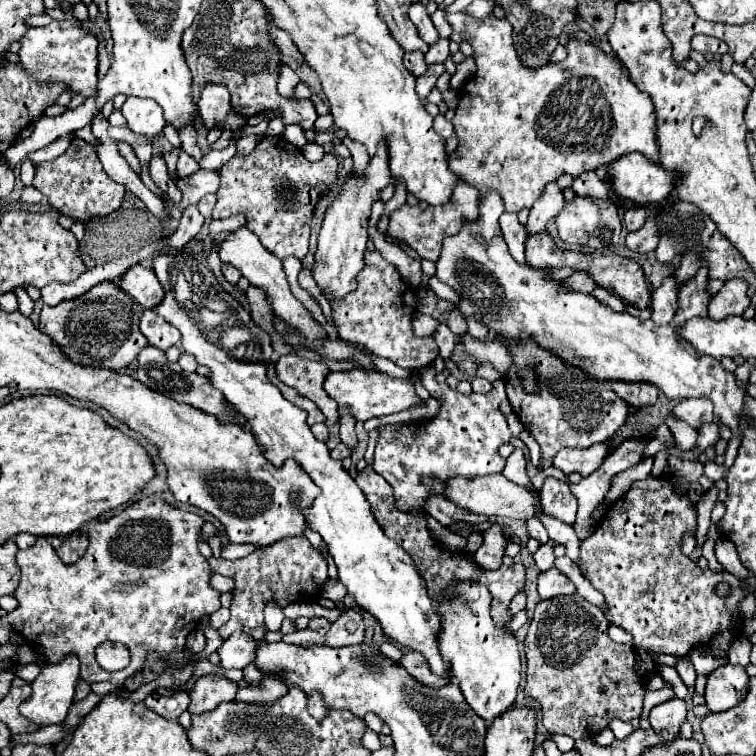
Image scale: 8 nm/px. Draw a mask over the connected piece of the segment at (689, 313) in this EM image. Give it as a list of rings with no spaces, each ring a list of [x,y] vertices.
[[[706,262],[700,266],[696,276],[688,282],[682,284],[680,290],[680,308],[678,314],[674,316],[674,326],[678,328],[682,322],[694,318],[694,316],[708,316],[708,302],[710,302],[710,292],[708,292],[708,266]]]

